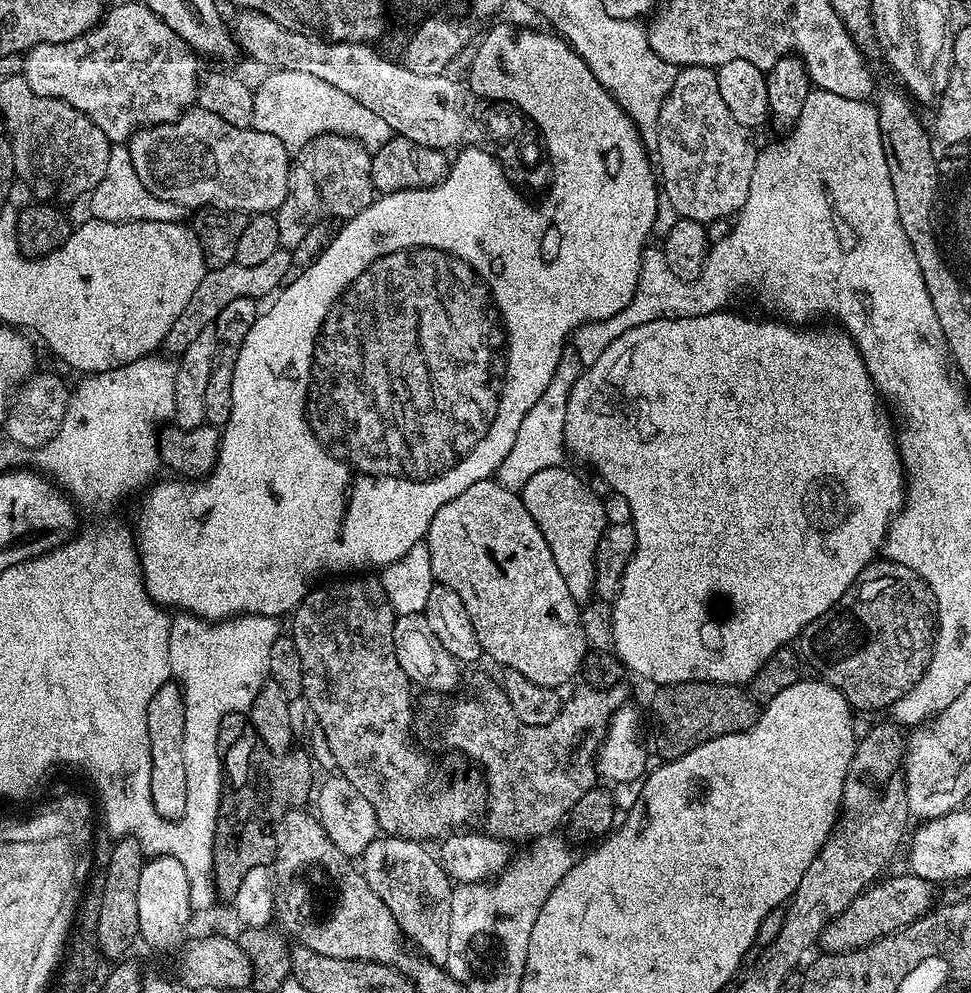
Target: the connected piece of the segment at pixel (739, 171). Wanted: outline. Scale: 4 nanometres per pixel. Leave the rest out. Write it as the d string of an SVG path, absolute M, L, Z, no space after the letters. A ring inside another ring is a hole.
M690 64L677 71L672 92L667 95L659 111L659 126L655 133L659 140L656 155L660 158L658 172L662 192L667 205L669 202L677 217L711 224L714 220L739 213L749 197L750 181L760 153L751 132L751 127L738 122L726 102L722 102L722 94L718 92L718 78L713 69Z

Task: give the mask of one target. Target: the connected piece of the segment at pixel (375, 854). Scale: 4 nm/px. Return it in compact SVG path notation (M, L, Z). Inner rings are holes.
M380 834L376 840L363 845L362 871L370 890L386 902L386 910L394 914L394 922L398 922L400 931L411 941L415 951L444 966L450 954L450 906L454 884L439 859L424 848L427 847L419 840Z

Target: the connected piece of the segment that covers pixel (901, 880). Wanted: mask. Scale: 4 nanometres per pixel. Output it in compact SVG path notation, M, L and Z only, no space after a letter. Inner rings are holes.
M911 874L892 876L889 880L884 879L877 879L863 892L859 892L854 902L850 902L850 906L846 906L842 914L838 914L820 931L818 944L819 947L824 947L821 949L825 953L855 952L858 948L865 948L878 942L883 936L889 936L910 926L915 920L933 911L934 885L931 880L918 878Z

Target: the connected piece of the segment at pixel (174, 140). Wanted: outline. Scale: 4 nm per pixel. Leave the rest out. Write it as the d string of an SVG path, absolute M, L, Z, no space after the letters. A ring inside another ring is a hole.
M199 106L169 124L137 128L126 148L137 180L150 194L189 210L215 206L230 212L272 214L288 193L290 152L274 134L230 126Z

